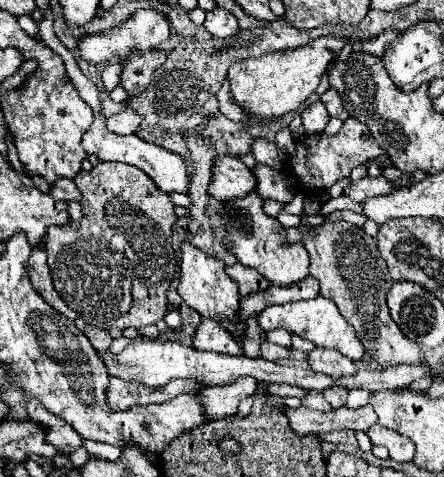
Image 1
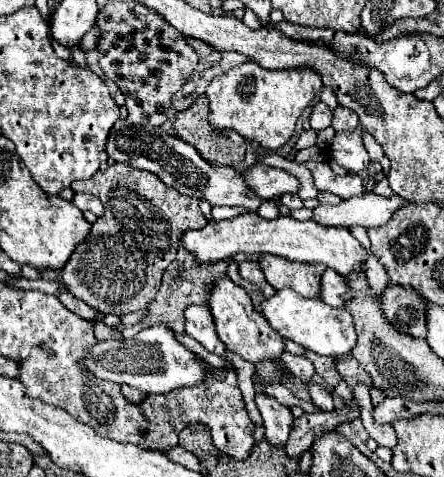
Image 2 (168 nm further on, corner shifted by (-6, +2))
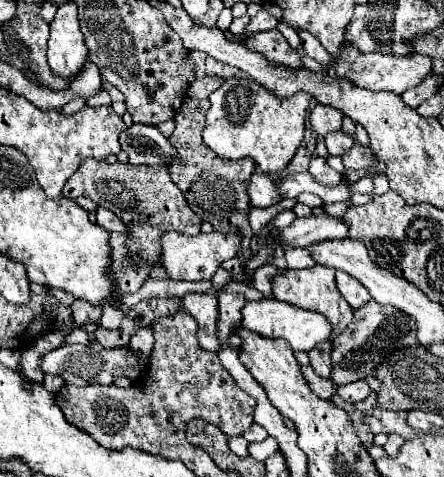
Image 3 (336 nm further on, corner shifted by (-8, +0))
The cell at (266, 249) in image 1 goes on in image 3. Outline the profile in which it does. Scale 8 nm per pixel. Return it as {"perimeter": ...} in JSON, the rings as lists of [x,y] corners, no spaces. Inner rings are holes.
{"perimeter":[[[312,266],[312,268],[304,268],[304,270],[284,268],[284,270],[280,270],[280,274],[276,274],[272,278],[272,292],[274,292],[276,300],[284,300],[288,304],[324,314],[332,324],[332,336],[342,334],[352,320],[352,308],[344,302],[344,298],[340,298],[340,292],[336,290],[332,268],[322,268],[322,266]]]}

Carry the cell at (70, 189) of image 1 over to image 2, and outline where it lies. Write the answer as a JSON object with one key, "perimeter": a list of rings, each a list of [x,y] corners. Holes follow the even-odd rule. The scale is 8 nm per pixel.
{"perimeter":[[[76,194],[74,196],[74,200],[72,200],[82,212],[84,210],[90,210],[90,212],[94,212],[96,216],[102,216],[104,214],[104,206],[102,206],[102,202],[96,198],[96,196],[92,196],[92,194]]]}

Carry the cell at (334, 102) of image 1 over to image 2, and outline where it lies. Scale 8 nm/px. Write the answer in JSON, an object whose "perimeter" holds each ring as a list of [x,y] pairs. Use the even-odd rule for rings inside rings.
{"perimeter":[[[338,106],[338,108],[334,110],[332,128],[334,128],[336,132],[342,132],[342,130],[354,130],[354,128],[358,128],[358,116],[356,116],[354,112],[350,112],[348,108]]]}

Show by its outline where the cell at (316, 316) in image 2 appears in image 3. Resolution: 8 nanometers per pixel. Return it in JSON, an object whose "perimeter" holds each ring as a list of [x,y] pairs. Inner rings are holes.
{"perimeter":[[[276,298],[248,302],[242,308],[242,326],[268,338],[284,338],[292,346],[292,350],[304,350],[304,352],[310,352],[320,342],[328,342],[332,332],[332,324],[328,322],[328,318],[324,318],[324,314],[314,310],[304,310],[288,302],[280,302]]]}

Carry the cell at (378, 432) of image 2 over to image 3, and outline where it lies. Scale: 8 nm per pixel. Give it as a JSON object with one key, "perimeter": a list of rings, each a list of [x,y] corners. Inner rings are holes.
{"perimeter":[[[388,434],[388,442],[383,446],[386,454],[388,454],[388,456],[394,456],[394,454],[400,450],[402,442],[404,442],[402,436],[398,436],[398,434]]]}

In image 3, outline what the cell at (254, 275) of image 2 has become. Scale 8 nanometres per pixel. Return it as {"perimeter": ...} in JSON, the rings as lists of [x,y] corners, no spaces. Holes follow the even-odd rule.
{"perimeter":[[[266,264],[266,266],[260,266],[254,274],[252,274],[252,286],[262,292],[266,298],[270,296],[270,278],[276,274],[276,268]]]}

